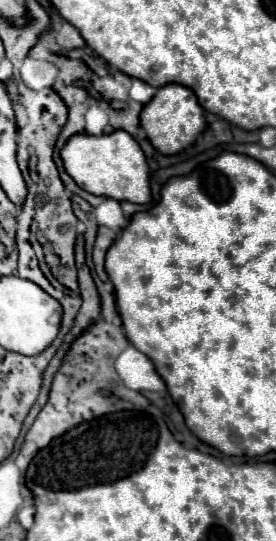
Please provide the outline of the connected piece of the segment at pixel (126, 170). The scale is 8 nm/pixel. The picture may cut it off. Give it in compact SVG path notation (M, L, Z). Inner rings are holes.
M117 130L113 134L91 136L91 134L75 134L65 148L61 150L63 164L67 174L87 192L95 196L107 196L119 202L133 204L149 204L151 188L149 188L149 166L139 144L125 130Z

